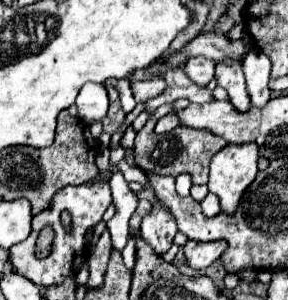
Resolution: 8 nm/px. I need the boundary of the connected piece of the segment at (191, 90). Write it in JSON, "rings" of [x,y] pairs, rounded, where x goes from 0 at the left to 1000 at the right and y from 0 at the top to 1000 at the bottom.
{"rings":[[[594,230],[594,237],[580,237],[580,243],[566,250],[566,263],[573,263],[573,277],[580,277],[573,303],[566,303],[559,317],[545,317],[545,323],[510,330],[510,337],[503,337],[503,363],[497,363],[497,370],[483,377],[483,390],[462,403],[462,423],[469,423],[476,437],[510,410],[517,383],[524,383],[552,350],[587,350],[587,343],[608,343],[615,330],[649,330],[649,337],[663,337],[663,343],[719,343],[719,337],[740,330],[740,317],[733,317],[712,290],[677,283],[677,277],[635,243],[635,230]]]}

